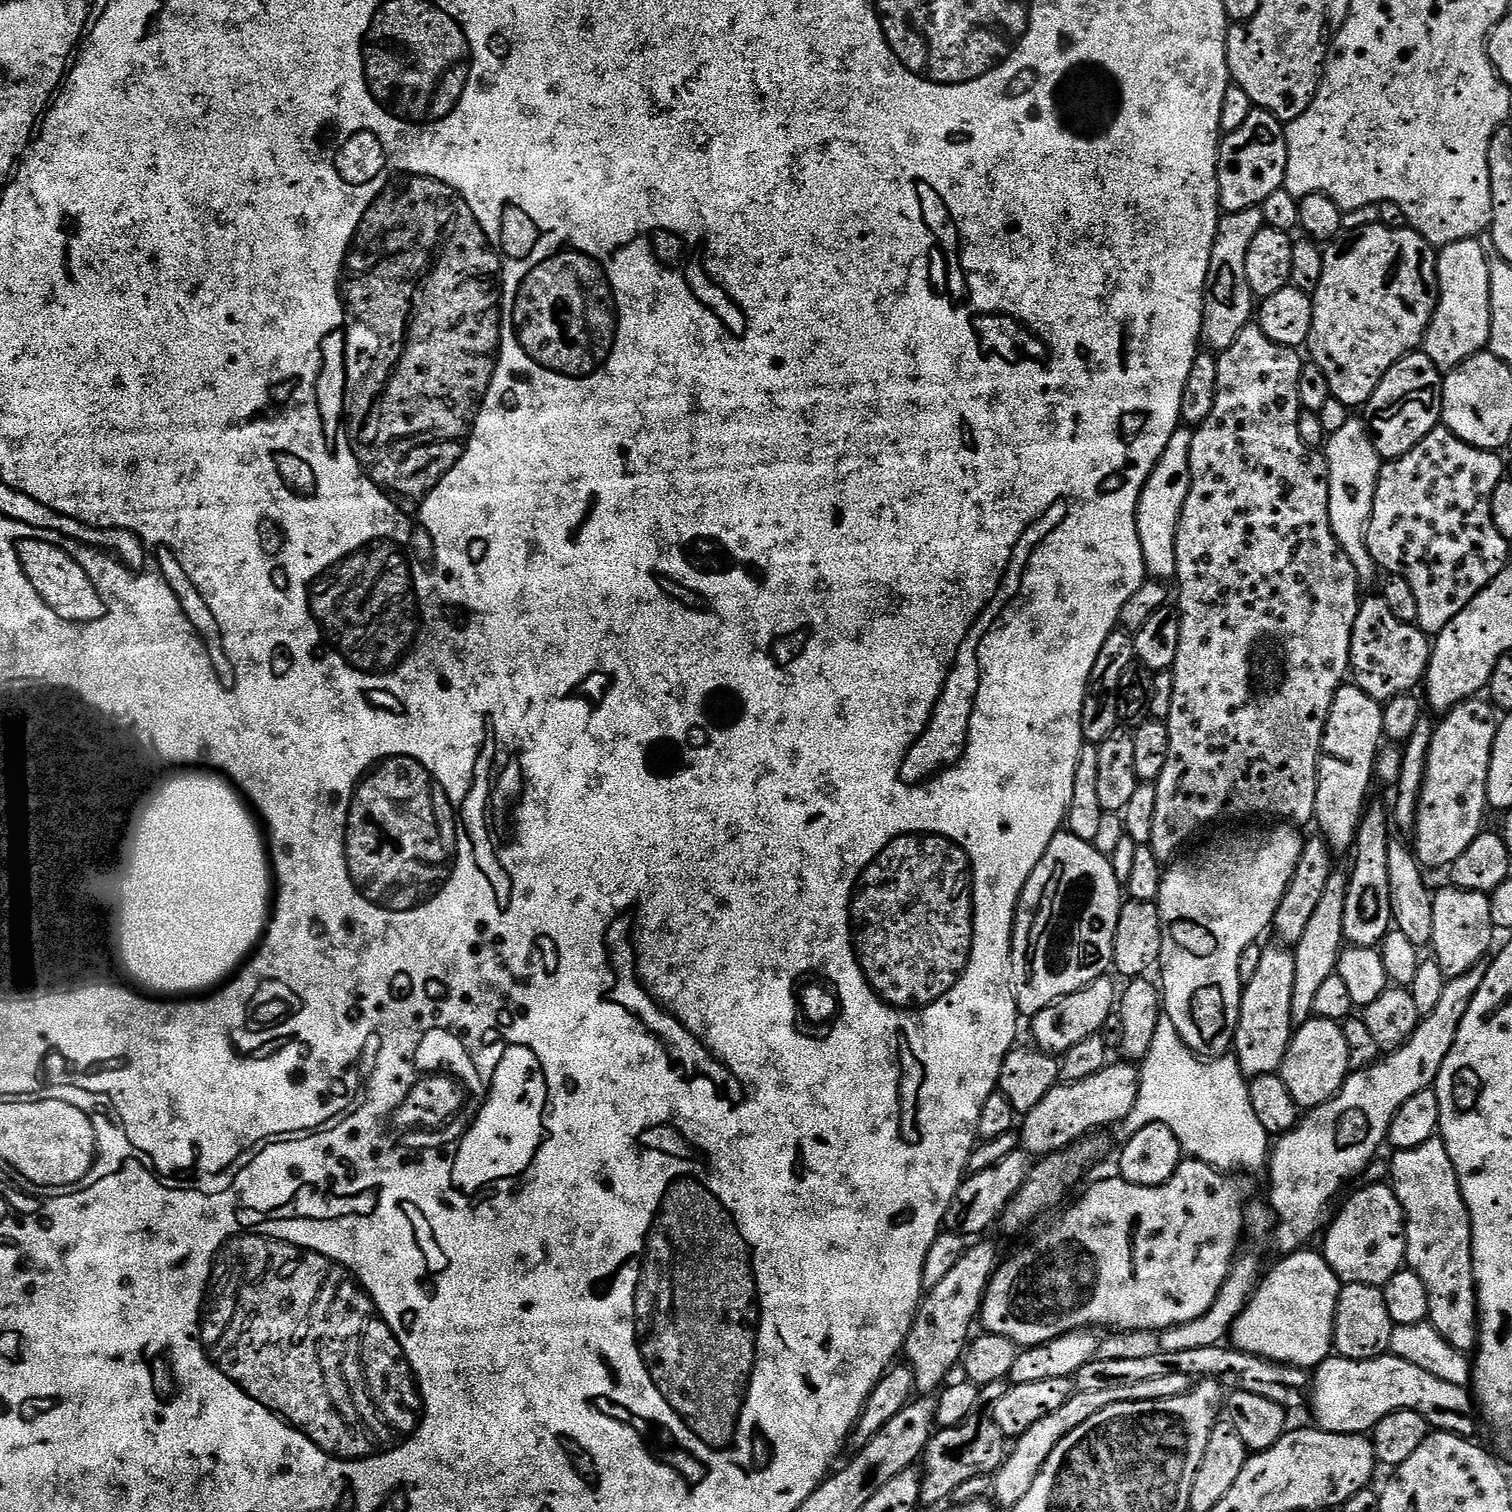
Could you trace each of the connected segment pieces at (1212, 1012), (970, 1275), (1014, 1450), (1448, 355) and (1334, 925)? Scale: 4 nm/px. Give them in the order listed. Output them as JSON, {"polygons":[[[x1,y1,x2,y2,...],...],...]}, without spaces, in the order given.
{"polygons":[[[1280,822,1275,826,1277,828,1260,828,1248,837,1236,836,1189,860,1177,859,1167,865,1160,877,1160,892,1154,903,1162,922,1162,950,1158,961,1162,1012,1166,1019,1174,1022,1174,1030,1178,1030,1185,1046,1201,1058,1229,1055,1233,1047,1242,991,1238,958,1242,958,1246,946,1257,943,1259,936,1271,929,1282,894,1286,894,1286,886,1290,886,1294,866,1304,849,1305,837,1299,836,1293,825]],[[988,1238,973,1244,976,1244,973,1248,972,1245,965,1247,962,1258,958,1258,957,1264,946,1273,942,1282,938,1282,938,1286,923,1293,920,1309,916,1312,916,1319,904,1343,902,1356,908,1359,905,1361,916,1379,917,1393,939,1393,949,1379,947,1376,955,1368,957,1371,964,1359,964,1349,968,1347,973,1335,972,1323,977,1323,984,1292,998,1267,996,1248]],[[1169,1374,1163,1378,1150,1378,1150,1382,1138,1382,1138,1386,1125,1386,1123,1390,1101,1390,1095,1394,1082,1392,1072,1395,1070,1402,1066,1402,1066,1406,1062,1406,1062,1410,1054,1410,1054,1414,1042,1418,1042,1422,1030,1426,1030,1430,1026,1430,1026,1434,1022,1434,1019,1440,1011,1445,1010,1451,1004,1457,1003,1464,996,1469,994,1479,991,1481,991,1483,993,1482,992,1488,996,1491,997,1501,995,1500,995,1503,997,1505,1000,1503,1004,1510,1011,1510,1014,1506,1018,1506,1018,1502,1022,1502,1022,1498,1026,1498,1030,1486,1034,1486,1034,1478,1038,1478,1046,1458,1050,1458,1050,1454,1054,1454,1054,1446,1058,1446,1058,1442,1062,1442,1062,1438,1066,1438,1066,1434,1070,1434,1070,1430,1078,1430,1078,1426,1082,1426,1082,1422,1086,1422,1090,1418,1094,1418,1094,1414,1106,1410,1106,1406,1114,1406,1118,1402,1146,1402,1147,1400,1174,1398,1187,1392,1189,1387,1190,1378,1186,1374]],[[1479,239,1445,244,1436,258,1440,287,1432,321,1424,332,1422,350,1441,370,1457,368,1462,362,1488,348,1490,338,1490,266]],[[1333,871,1326,882,1326,891,1318,901,1314,915,1302,934,1302,939,1294,945,1294,998,1290,998,1290,1014,1293,1025,1299,1026,1313,1019,1314,997,1326,982,1326,978,1335,976,1336,963,1345,947,1344,931,1342,930,1342,914,1346,914,1346,890,1348,889,1348,872]]]}

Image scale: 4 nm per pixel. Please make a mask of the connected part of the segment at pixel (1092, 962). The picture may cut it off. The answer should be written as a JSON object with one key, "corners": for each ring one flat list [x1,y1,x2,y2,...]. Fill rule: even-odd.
{"corners":[[1066,830,1056,833,1056,837,1050,842,1046,854,1040,856,1040,861,1035,870,1030,874,1026,886,1020,895,1020,902,1016,905,1016,927,1012,930,1012,986,1016,990,1016,1007,1019,1015,1025,1018,1037,1016,1046,1006,1074,994,1080,988,1085,988,1090,982,1101,979,1104,971,1112,968,1112,951,1114,950,1114,930,1118,930,1118,914,1122,903,1122,882,1115,877,1111,859,1095,848,1092,842,1082,838,1074,838]]}

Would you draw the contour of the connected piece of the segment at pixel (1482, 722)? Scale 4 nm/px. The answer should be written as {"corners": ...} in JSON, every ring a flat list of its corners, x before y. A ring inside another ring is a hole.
{"corners":[[1473,698,1443,713,1441,720,1444,721,1434,727,1425,762,1425,778,1417,803,1414,829,1416,858,1428,870,1447,869,1458,858,1460,849,1470,846,1485,827,1484,812,1488,808,1486,786,1498,712,1487,699]]}

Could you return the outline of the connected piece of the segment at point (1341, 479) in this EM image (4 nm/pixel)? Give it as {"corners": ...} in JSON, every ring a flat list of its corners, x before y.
{"corners":[[1336,432,1326,440,1326,455,1330,470,1330,526,1340,550,1345,552,1354,566,1357,577,1377,575,1376,563,1368,549,1368,523,1372,517,1376,483,1380,477,1382,461,1380,455,1362,454,1354,462,1354,452]]}

